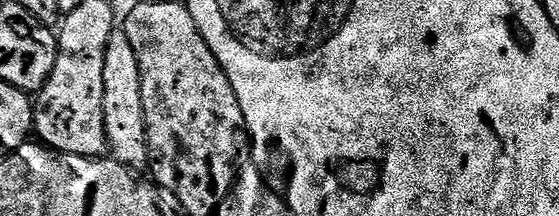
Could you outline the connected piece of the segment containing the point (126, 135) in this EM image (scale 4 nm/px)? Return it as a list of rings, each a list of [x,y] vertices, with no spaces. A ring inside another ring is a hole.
[[[113,30],[110,34],[110,42],[106,46],[106,67],[102,69],[102,82],[102,110],[111,159],[130,169],[140,170],[143,164],[145,167],[149,163],[148,127],[142,106],[142,78],[138,70],[138,54],[134,52],[134,46],[130,46],[130,38],[126,38],[123,30]]]

